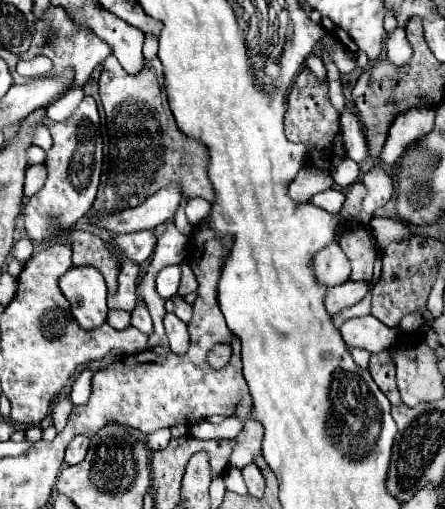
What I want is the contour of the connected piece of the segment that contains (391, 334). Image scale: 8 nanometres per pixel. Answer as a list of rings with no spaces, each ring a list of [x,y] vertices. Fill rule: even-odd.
[[[372,315],[344,321],[340,325],[340,333],[348,347],[360,347],[370,353],[378,353],[392,347],[398,337],[398,329],[386,327]]]

